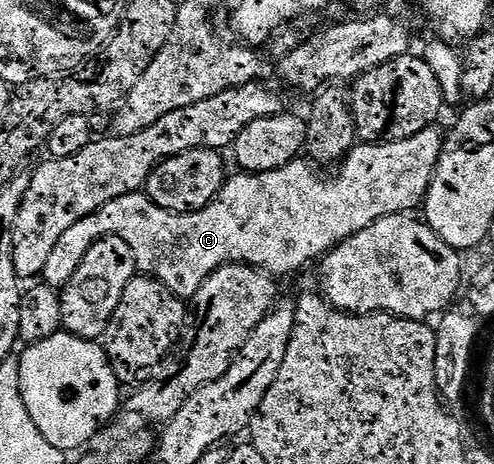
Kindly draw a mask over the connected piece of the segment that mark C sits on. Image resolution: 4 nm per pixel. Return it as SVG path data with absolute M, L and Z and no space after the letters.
M433 125L422 129L422 133L414 133L414 137L393 143L361 142L340 160L333 175L319 175L316 172L319 170L308 161L288 163L282 169L273 171L236 173L233 179L231 176L225 182L213 203L200 211L191 211L185 215L175 215L173 211L154 205L144 193L123 195L99 207L90 217L82 217L78 225L70 225L70 229L66 229L62 237L58 237L58 245L54 245L54 249L50 249L50 257L46 257L43 282L49 287L63 289L78 269L82 257L86 257L92 244L101 235L122 237L122 241L126 241L126 245L130 245L134 253L137 268L145 276L166 285L166 289L185 301L195 297L201 285L226 263L245 263L248 267L267 271L273 277L288 275L307 263L315 264L333 247L337 247L351 235L357 235L372 223L377 223L382 217L415 212L415 207L417 210L423 204L444 148L446 135L438 128L439 126Z

